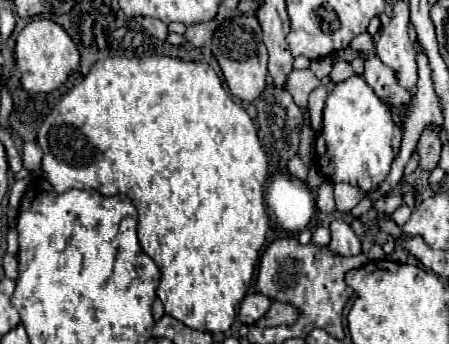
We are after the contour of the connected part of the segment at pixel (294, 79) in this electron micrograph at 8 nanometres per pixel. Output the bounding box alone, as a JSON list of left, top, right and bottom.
[288,70,320,126]

